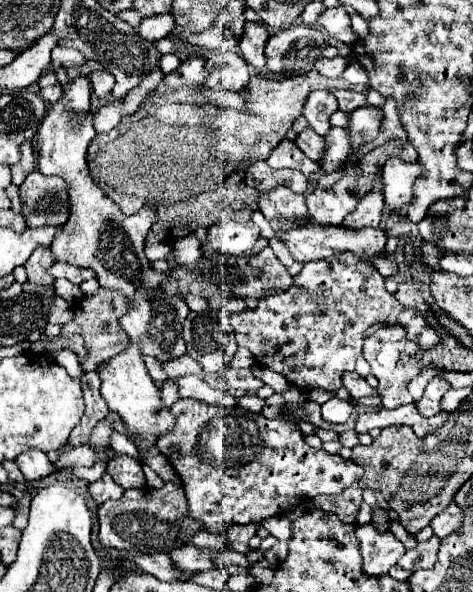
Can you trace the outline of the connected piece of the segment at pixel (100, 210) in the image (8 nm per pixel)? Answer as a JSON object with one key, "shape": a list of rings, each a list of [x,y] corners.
{"shape":[[[79,76],[77,80],[65,86],[63,96],[47,110],[47,116],[43,118],[37,132],[39,172],[61,176],[67,182],[71,198],[69,220],[55,236],[51,252],[57,262],[67,262],[79,268],[91,268],[103,288],[123,292],[127,296],[129,310],[125,316],[119,318],[121,328],[133,340],[139,340],[145,356],[153,356],[159,362],[167,362],[185,354],[183,322],[187,320],[189,308],[179,296],[165,298],[161,284],[167,280],[167,274],[155,272],[151,262],[145,258],[143,244],[149,228],[157,220],[155,212],[143,206],[137,214],[125,216],[89,176],[85,156],[87,146],[95,136],[89,98],[91,80],[89,76]]]}

